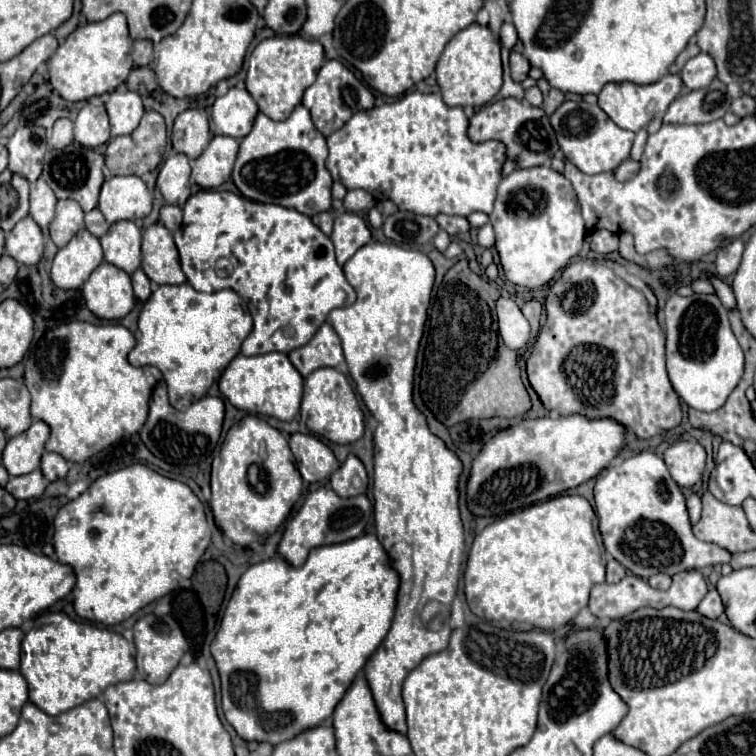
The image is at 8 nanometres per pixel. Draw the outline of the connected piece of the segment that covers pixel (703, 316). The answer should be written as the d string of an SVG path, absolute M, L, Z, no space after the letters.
M669 295L665 305L667 373L677 395L697 411L719 409L743 375L743 351L717 295Z

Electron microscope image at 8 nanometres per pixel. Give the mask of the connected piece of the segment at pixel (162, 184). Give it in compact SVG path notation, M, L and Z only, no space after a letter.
M171 155L157 177L157 189L161 191L163 199L171 205L183 207L189 199L189 175L191 165L185 155Z

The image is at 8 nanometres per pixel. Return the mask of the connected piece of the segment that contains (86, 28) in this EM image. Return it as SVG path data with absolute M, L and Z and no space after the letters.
M113 13L103 21L81 25L57 47L49 59L49 81L53 89L71 103L111 93L119 83L127 81L127 75L133 69L131 45L133 39L129 37L127 19L123 13Z

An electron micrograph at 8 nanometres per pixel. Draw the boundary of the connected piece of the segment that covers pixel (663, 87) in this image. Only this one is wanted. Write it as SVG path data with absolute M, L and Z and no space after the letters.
M665 75L661 81L651 85L637 85L637 83L607 83L603 91L599 93L599 107L623 129L629 129L637 133L639 129L647 127L647 123L659 115L665 113L671 101L681 93L683 81L681 75Z

